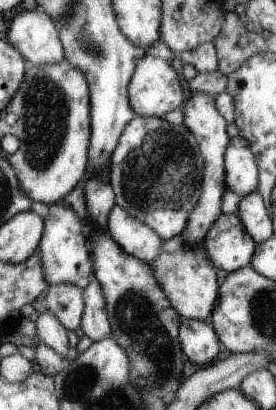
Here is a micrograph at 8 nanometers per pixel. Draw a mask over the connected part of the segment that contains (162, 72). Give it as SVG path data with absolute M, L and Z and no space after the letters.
M146 54L136 63L136 69L128 86L130 105L136 116L164 118L166 113L182 105L185 98L182 81L170 65L170 61L150 54Z

